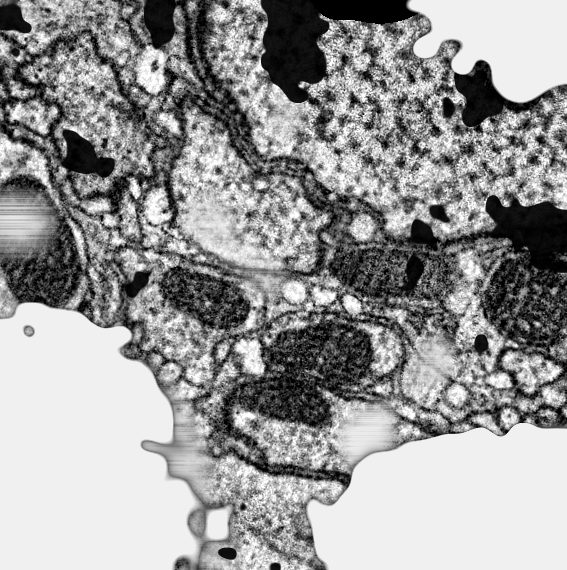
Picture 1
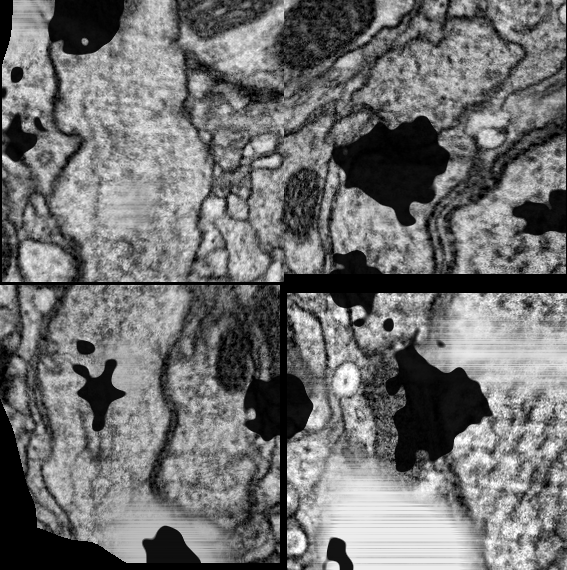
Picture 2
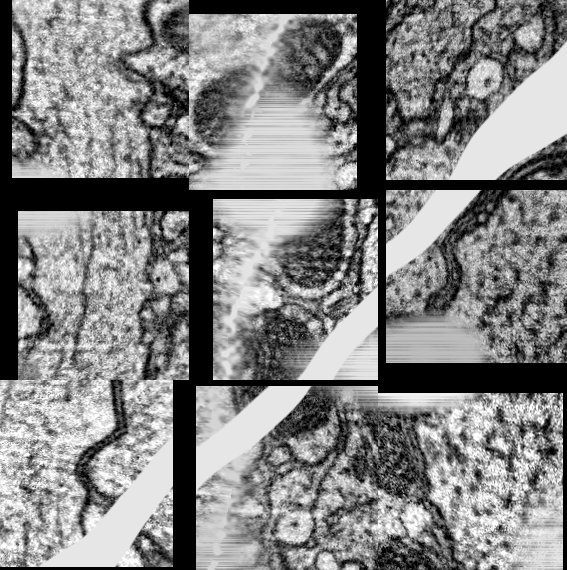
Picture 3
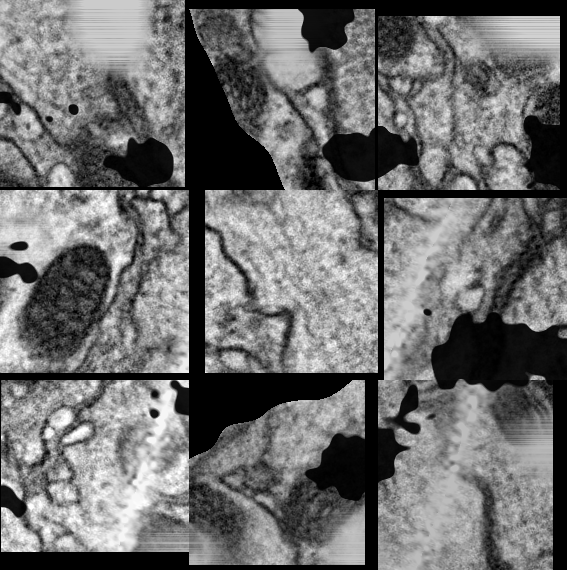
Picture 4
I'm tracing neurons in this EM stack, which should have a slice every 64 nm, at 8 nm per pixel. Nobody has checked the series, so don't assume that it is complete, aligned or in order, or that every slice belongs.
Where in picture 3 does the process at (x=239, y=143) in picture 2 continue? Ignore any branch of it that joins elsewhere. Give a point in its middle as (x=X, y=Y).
(x=176, y=223)

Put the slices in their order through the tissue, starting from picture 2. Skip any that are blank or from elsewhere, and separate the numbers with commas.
2, 4, 1, 3

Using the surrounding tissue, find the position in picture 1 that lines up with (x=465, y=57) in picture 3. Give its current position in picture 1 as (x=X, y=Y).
(x=121, y=81)

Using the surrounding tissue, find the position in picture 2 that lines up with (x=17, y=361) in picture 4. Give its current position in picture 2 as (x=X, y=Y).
(x=251, y=71)

